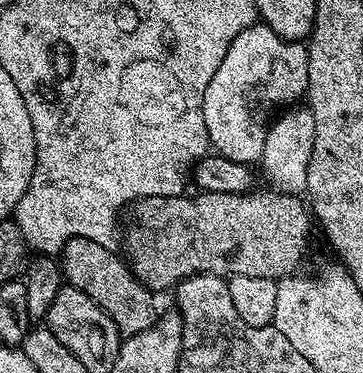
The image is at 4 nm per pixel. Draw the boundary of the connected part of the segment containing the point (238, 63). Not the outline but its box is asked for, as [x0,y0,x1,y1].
[204,21,308,164]

